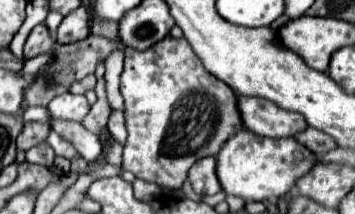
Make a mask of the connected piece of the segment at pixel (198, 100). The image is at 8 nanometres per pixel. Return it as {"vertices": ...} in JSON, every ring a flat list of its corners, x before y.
{"vertices":[[167,35,147,51,125,49,119,91,125,99,129,133,123,149,123,169,149,183,181,187,195,161,217,155,225,141,243,129,235,93,205,71,187,39]]}

